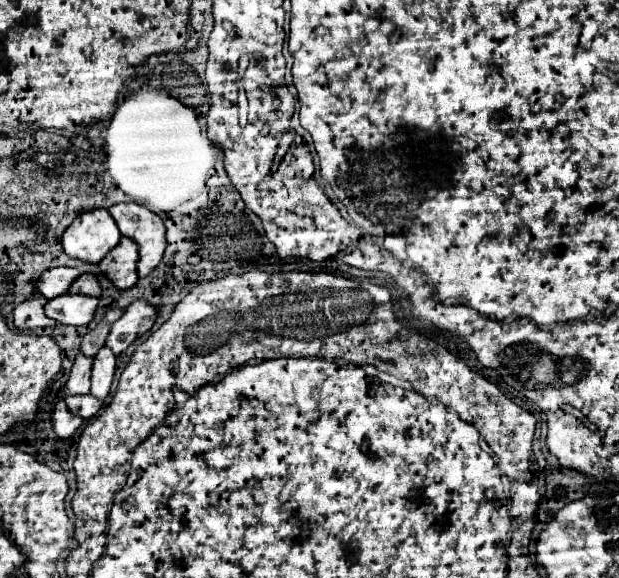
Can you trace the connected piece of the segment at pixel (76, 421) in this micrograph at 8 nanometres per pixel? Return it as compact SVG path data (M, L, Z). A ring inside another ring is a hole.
M59 401L55 405L55 411L53 411L53 429L55 433L61 437L61 439L69 439L79 427L81 427L83 419L81 415L75 415L67 409L65 401Z

